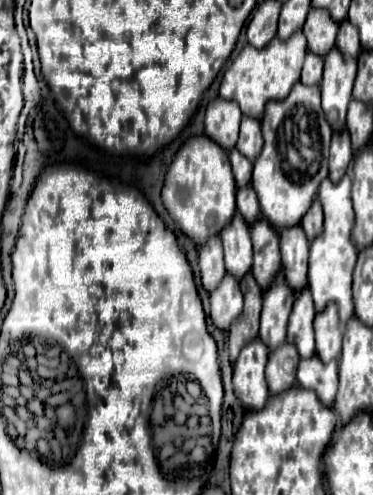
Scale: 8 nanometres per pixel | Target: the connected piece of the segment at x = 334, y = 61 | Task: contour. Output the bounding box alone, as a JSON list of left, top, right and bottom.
[320,49,356,133]

